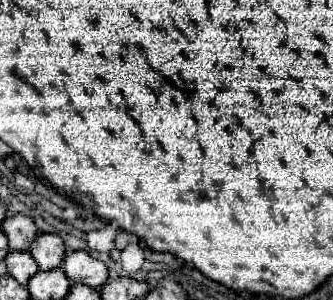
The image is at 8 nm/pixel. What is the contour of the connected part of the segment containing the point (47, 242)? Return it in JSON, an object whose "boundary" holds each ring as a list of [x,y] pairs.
{"boundary":[[[52,233],[36,235],[36,243],[32,243],[32,247],[30,247],[30,253],[32,253],[34,261],[44,271],[60,267],[64,251],[66,251],[64,241],[58,235],[52,235]]]}

